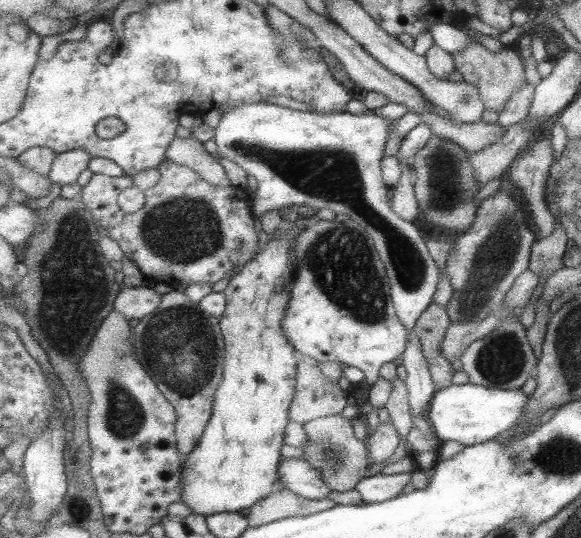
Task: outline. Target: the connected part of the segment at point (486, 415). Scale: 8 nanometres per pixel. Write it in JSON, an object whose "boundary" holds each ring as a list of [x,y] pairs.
{"boundary":[[[473,382],[462,385],[452,384],[446,389],[439,390],[435,395],[433,405],[429,409],[429,418],[436,433],[444,441],[455,440],[466,447],[475,446],[514,427],[527,410],[529,397],[519,388],[503,390]]]}

